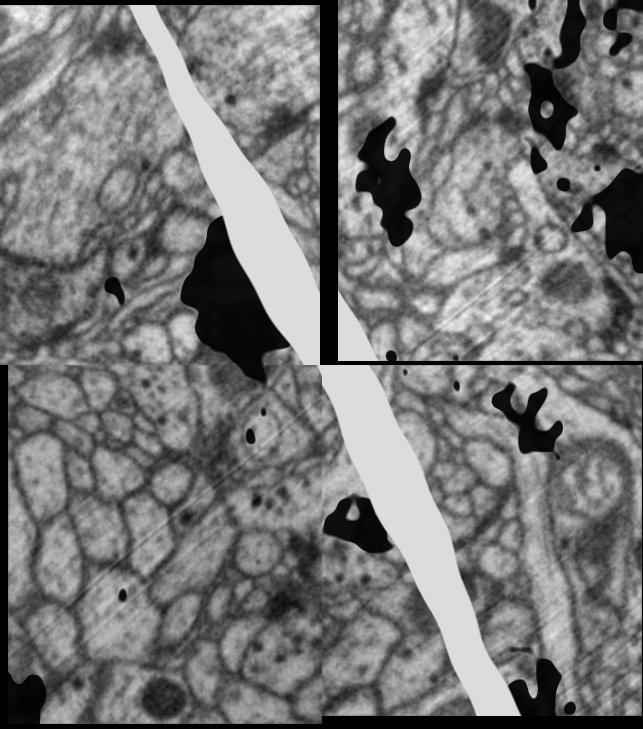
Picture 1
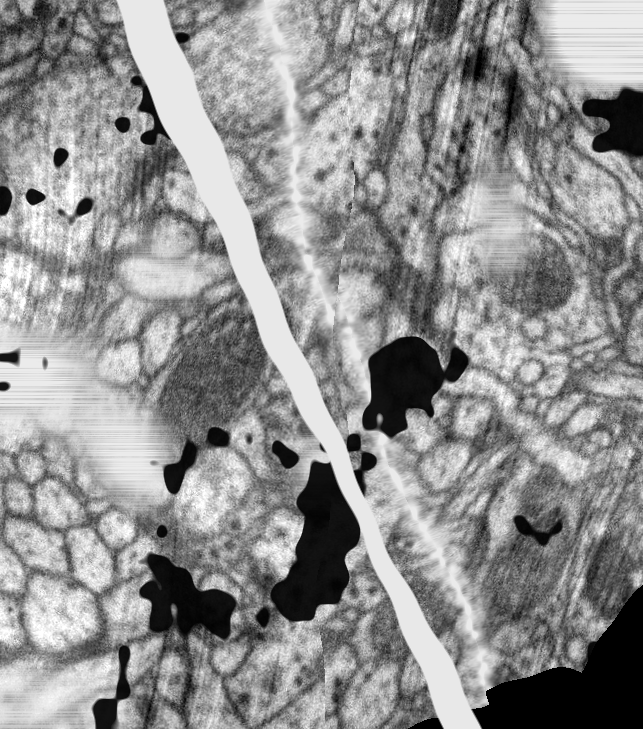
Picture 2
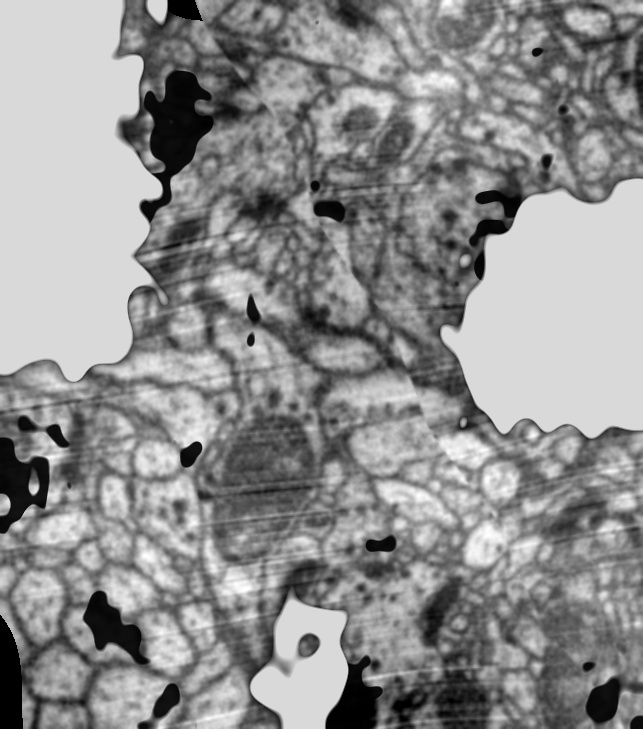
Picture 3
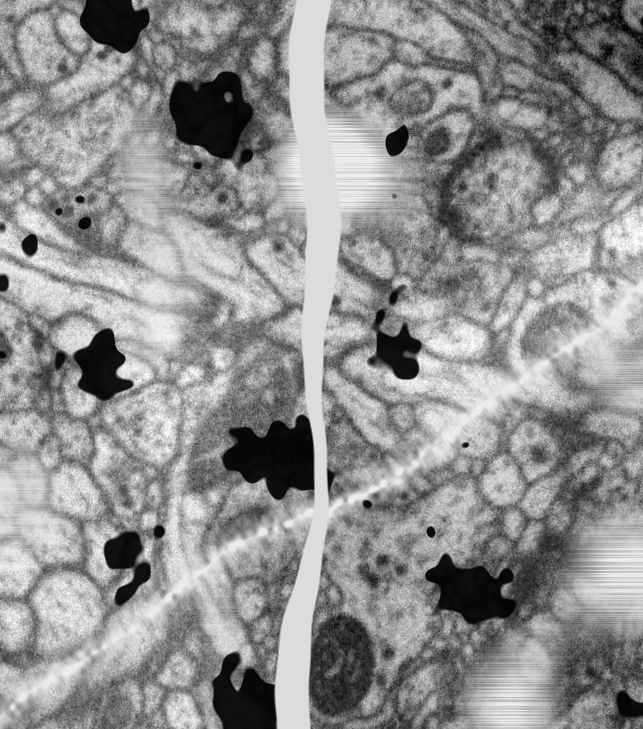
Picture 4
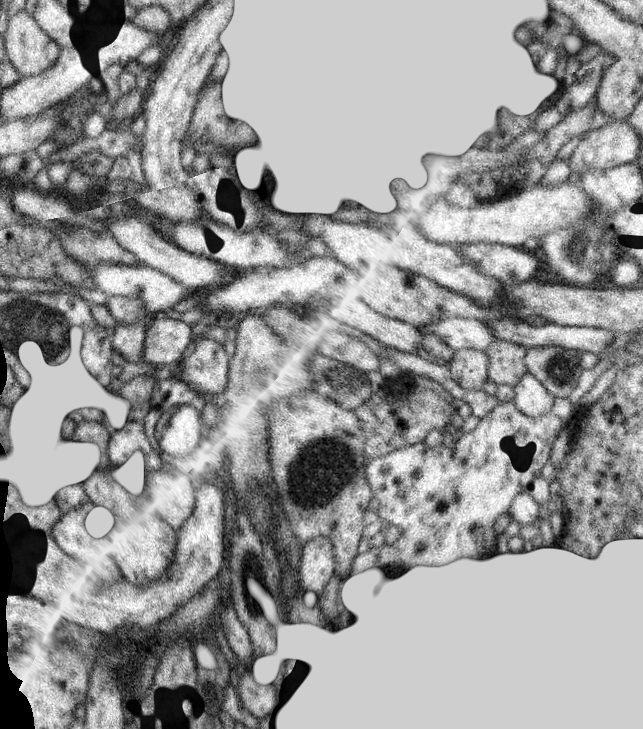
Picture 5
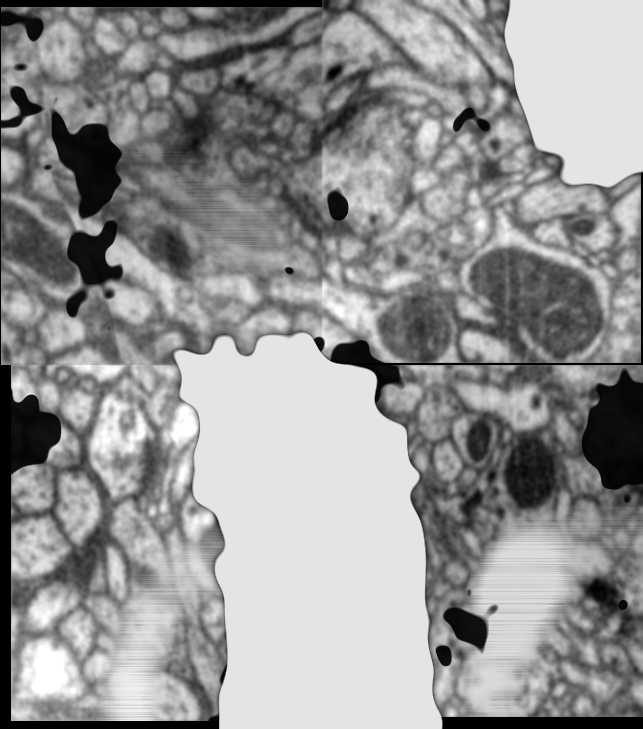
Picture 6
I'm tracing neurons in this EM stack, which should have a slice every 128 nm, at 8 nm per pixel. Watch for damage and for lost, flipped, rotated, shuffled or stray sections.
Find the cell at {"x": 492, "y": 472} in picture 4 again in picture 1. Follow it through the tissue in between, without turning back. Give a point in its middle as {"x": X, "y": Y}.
{"x": 484, "y": 456}

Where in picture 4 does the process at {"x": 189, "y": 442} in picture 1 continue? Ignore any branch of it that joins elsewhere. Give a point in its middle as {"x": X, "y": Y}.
{"x": 149, "y": 425}

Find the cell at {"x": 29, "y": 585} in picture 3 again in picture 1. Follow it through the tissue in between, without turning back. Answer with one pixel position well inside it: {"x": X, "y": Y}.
{"x": 42, "y": 456}

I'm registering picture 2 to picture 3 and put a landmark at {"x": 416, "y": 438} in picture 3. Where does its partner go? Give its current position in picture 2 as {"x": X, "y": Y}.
{"x": 380, "y": 296}

